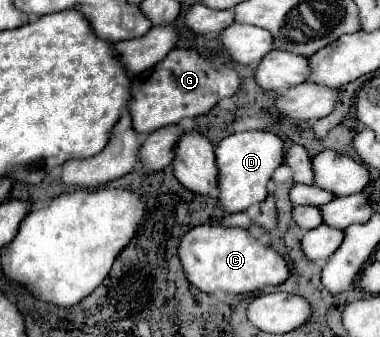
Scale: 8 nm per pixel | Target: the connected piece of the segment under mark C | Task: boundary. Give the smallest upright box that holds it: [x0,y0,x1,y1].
[179,225,291,293]

